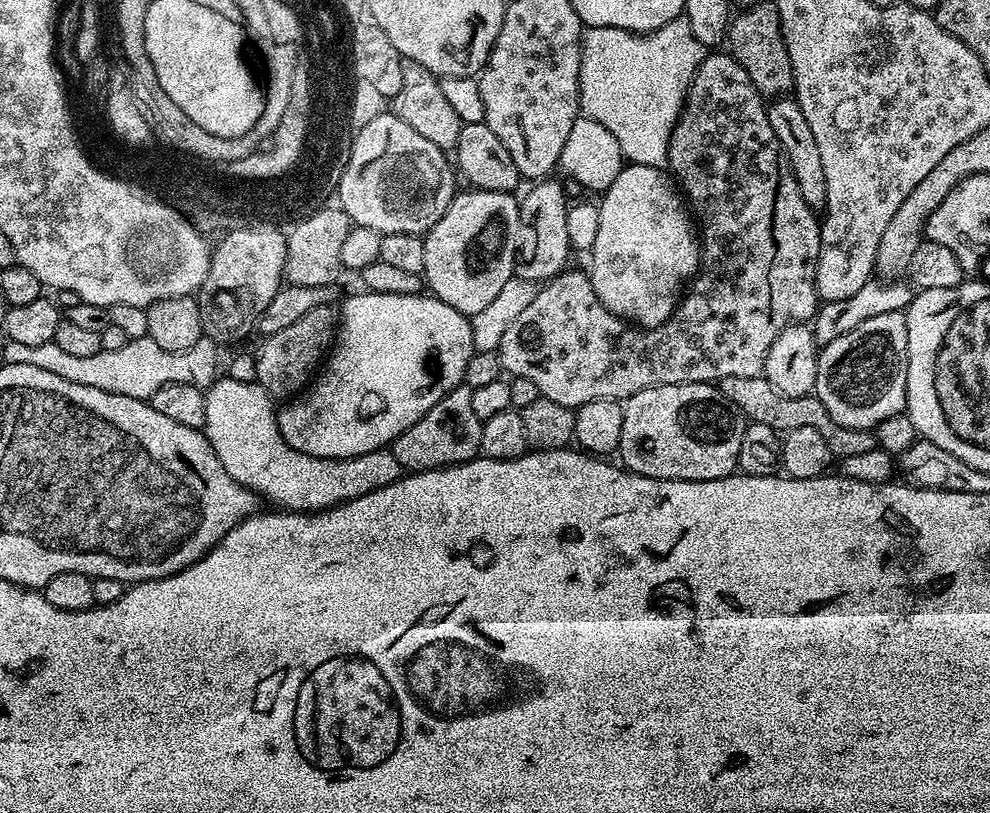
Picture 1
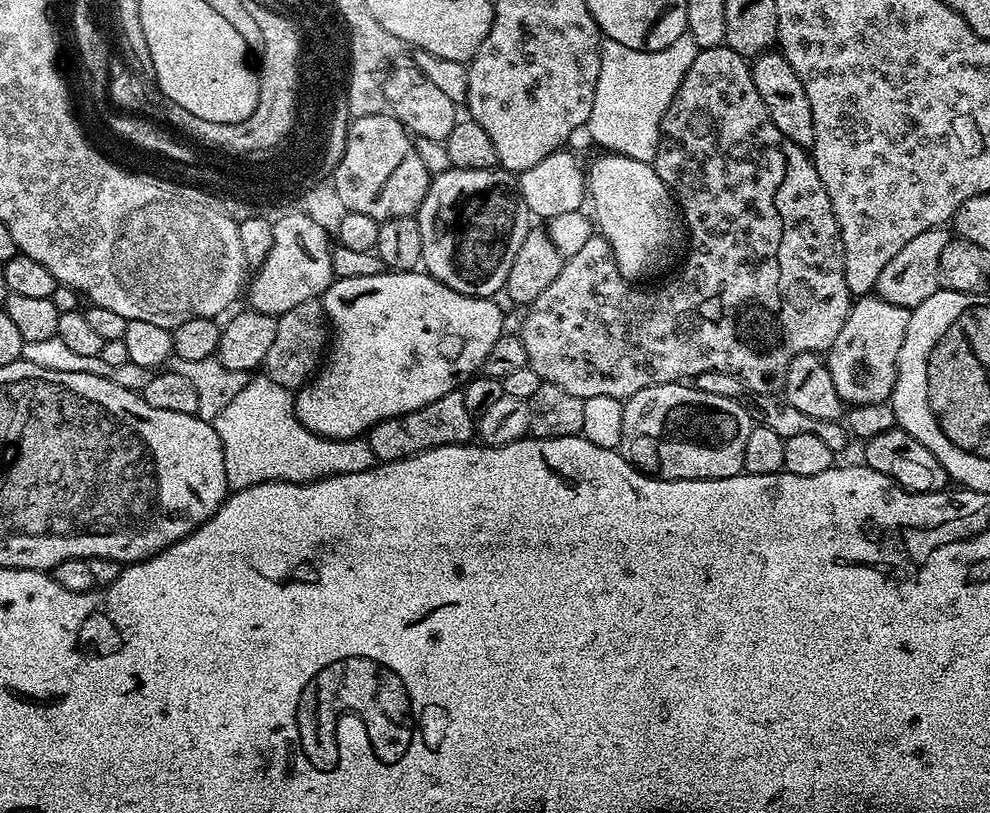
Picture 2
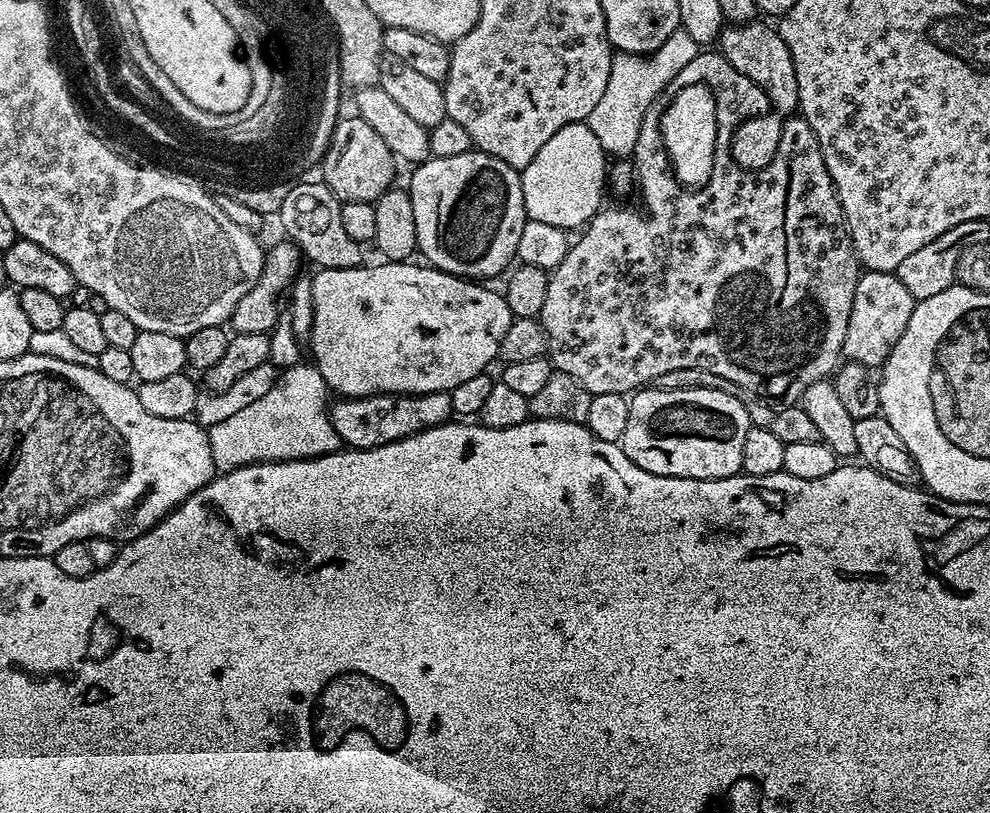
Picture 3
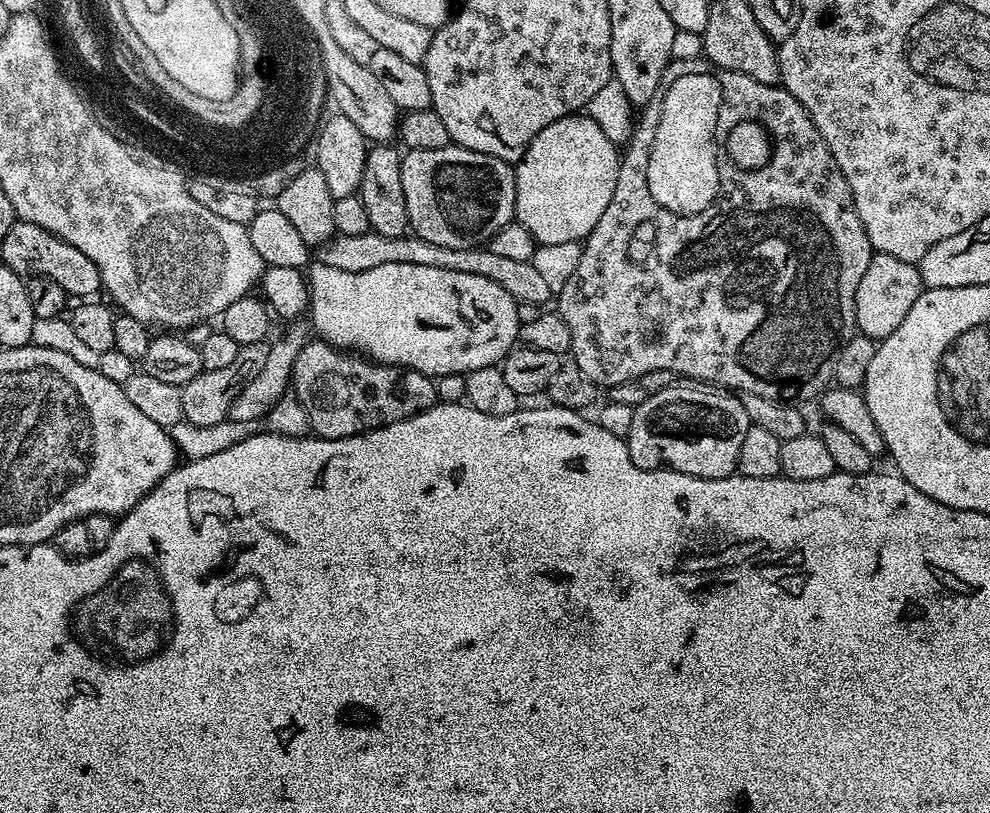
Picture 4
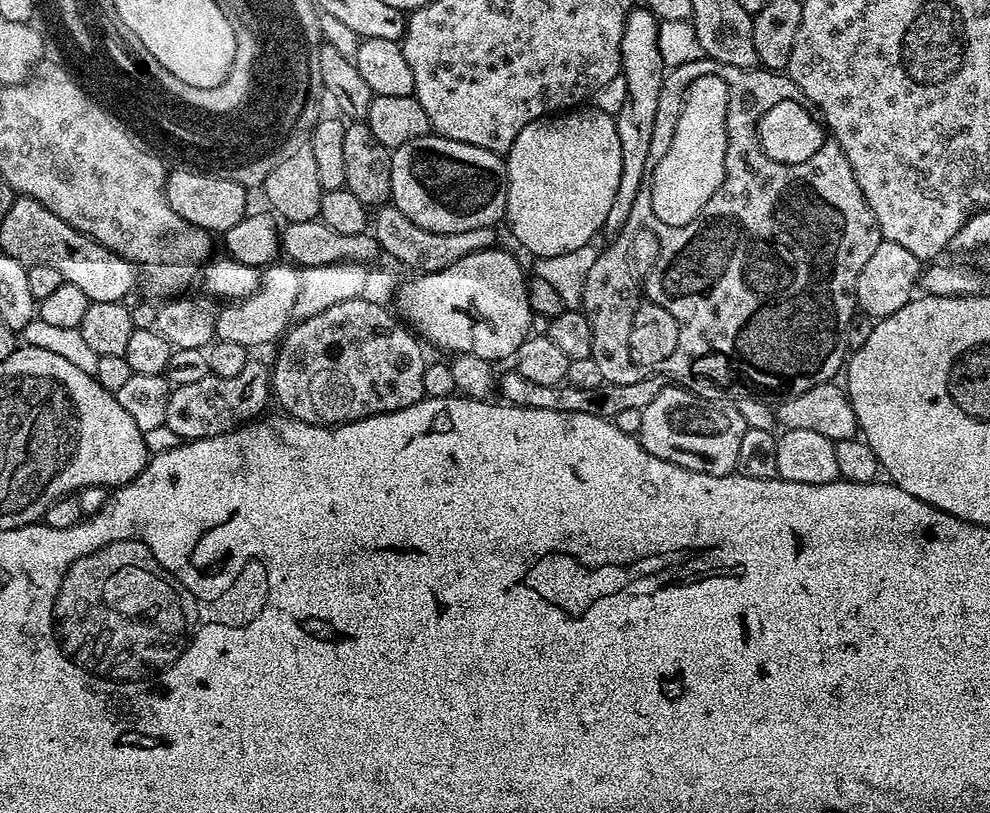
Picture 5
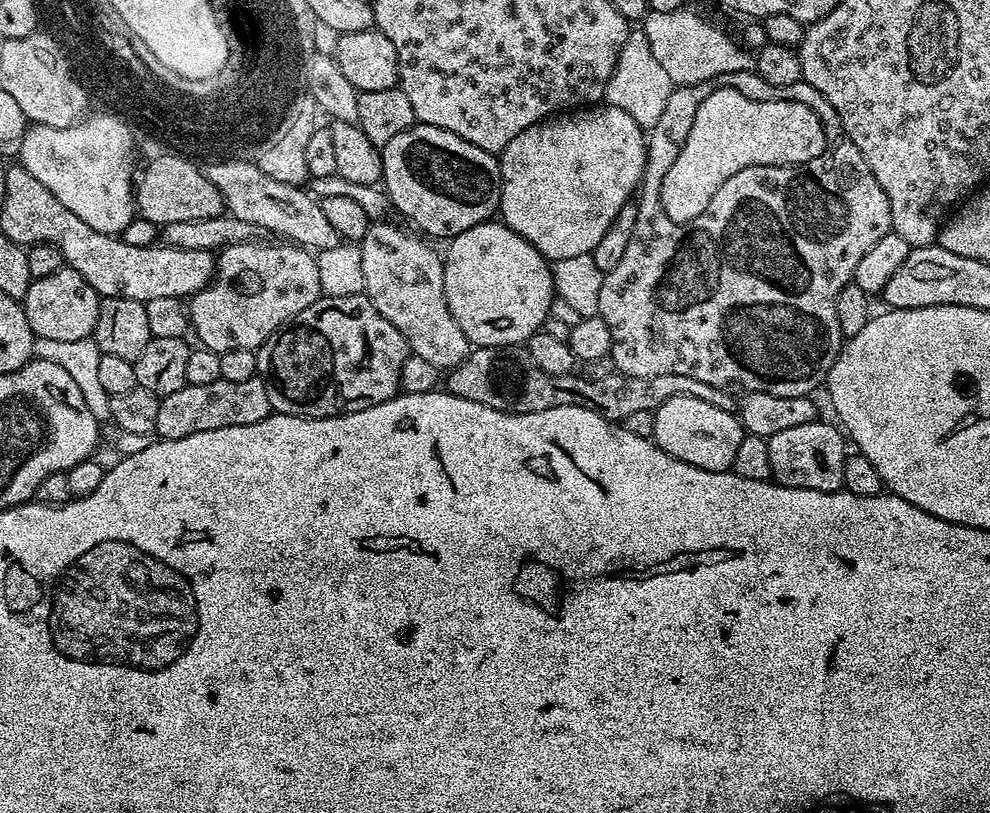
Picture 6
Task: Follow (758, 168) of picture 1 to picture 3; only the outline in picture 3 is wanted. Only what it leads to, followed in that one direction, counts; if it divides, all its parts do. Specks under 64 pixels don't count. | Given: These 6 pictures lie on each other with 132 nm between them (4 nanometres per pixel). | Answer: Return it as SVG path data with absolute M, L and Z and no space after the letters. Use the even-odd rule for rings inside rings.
M700 50L700 51L699 51L699 52L698 52L698 54L697 54L697 57L696 57L696 64L687 64L687 65L686 65L686 66L682 66L682 70L678 70L678 74L674 74L674 78L673 78L673 79L672 79L672 81L671 81L671 82L670 82L670 83L669 83L669 84L668 84L668 87L667 87L667 88L665 88L665 90L664 90L664 94L663 94L663 99L659 99L659 100L656 100L656 101L654 101L654 103L652 103L652 105L651 105L651 106L650 106L650 110L646 110L646 118L642 118L642 130L638 130L638 142L637 142L637 143L636 143L636 150L635 150L635 153L634 153L634 176L635 176L635 179L636 179L636 180L637 180L637 181L638 181L638 192L639 192L639 188L640 188L640 192L641 192L641 194L642 194L642 195L644 195L644 204L645 204L645 206L646 206L646 207L648 207L648 216L639 216L639 214L638 214L638 213L636 213L636 212L631 212L631 210L630 210L630 209L628 209L628 208L608 208L608 206L604 206L604 207L601 207L601 209L600 209L600 211L599 211L599 212L597 212L597 213L596 213L596 215L595 215L595 216L593 216L593 217L592 217L592 219L591 219L591 220L589 220L589 221L588 221L588 223L587 223L587 225L586 225L586 227L585 227L585 228L584 228L584 229L583 229L583 231L581 231L581 232L580 232L580 233L579 233L579 235L577 235L577 236L580 236L580 235L581 235L581 236L580 236L580 237L578 237L578 238L577 238L577 240L574 240L574 243L573 243L573 244L572 244L572 245L571 245L571 247L569 247L569 250L568 250L568 252L567 252L567 253L566 253L566 255L565 255L565 257L564 257L564 258L562 258L562 262L561 262L561 264L560 264L560 265L558 265L558 267L556 267L556 268L554 268L554 269L553 269L553 270L551 270L551 272L550 272L550 275L549 275L549 277L548 277L548 285L547 285L547 286L546 286L546 300L545 300L545 301L544 301L544 303L543 303L543 304L542 304L542 308L541 308L541 312L540 312L540 315L539 315L539 317L538 317L538 319L539 319L539 322L540 322L540 324L541 324L541 326L543 326L543 327L544 327L544 329L545 329L545 330L546 330L546 334L547 334L547 335L548 335L548 351L549 351L549 353L550 353L550 359L551 359L551 361L552 361L552 367L553 367L553 369L555 369L555 371L557 371L557 372L561 372L561 373L562 373L562 374L568 374L568 375L570 375L570 377L572 377L572 378L574 378L574 379L576 379L576 380L577 380L577 381L578 381L578 382L579 382L579 383L580 383L580 384L581 384L581 385L582 385L582 386L583 386L583 387L584 387L584 388L585 388L585 389L586 389L586 390L587 390L587 391L588 391L588 392L591 392L591 393L592 393L592 395L593 395L593 396L597 396L597 395L598 395L598 394L632 394L632 393L635 393L635 392L636 392L636 391L637 391L637 390L639 390L639 389L641 389L641 388L643 388L643 387L645 387L645 386L648 386L648 385L651 385L651 384L652 384L652 383L653 383L653 382L655 382L655 380L657 380L657 379L658 379L658 378L662 378L662 374L666 374L666 373L668 373L668 372L669 372L669 371L670 371L670 370L686 370L686 369L687 369L687 368L701 368L701 369L702 369L702 370L706 370L706 371L707 371L707 372L709 372L709 373L710 373L710 374L718 374L718 375L719 375L719 376L721 376L721 377L722 377L722 378L726 378L726 379L727 379L727 380L729 380L729 381L730 381L730 382L734 382L734 386L742 386L742 390L743 390L743 391L744 391L744 393L746 393L746 394L747 394L747 395L748 395L748 396L760 396L760 397L761 397L761 398L763 398L763 399L764 399L764 402L765 402L765 405L768 405L768 406L796 406L796 405L799 405L799 403L800 403L800 397L801 397L801 396L803 396L803 394L804 394L804 391L805 391L805 390L806 390L806 386L814 386L814 382L818 382L818 381L819 381L819 380L827 380L827 379L829 379L829 377L831 377L831 376L832 376L832 375L833 375L833 373L835 373L835 372L836 372L836 370L837 370L837 368L838 368L838 365L839 365L839 364L840 364L840 363L841 363L841 360L842 360L842 357L843 357L843 356L844 356L844 343L845 343L845 342L846 342L846 326L850 326L850 306L854 306L854 286L858 286L858 282L859 282L859 281L860 281L860 274L861 274L861 271L862 271L862 265L861 265L861 263L860 263L860 261L859 261L859 260L857 260L857 258L856 258L856 251L855 251L855 250L854 250L854 246L853 246L853 245L852 245L852 239L851 239L851 238L850 238L850 234L849 234L849 233L848 233L848 221L847 221L847 220L845 220L845 219L844 219L844 211L843 211L843 210L842 210L842 206L841 206L841 205L840 205L840 203L839 203L839 202L838 202L838 194L837 194L837 193L836 193L836 187L835 187L835 186L834 186L834 182L833 182L833 181L832 181L832 179L831 179L831 178L830 178L830 170L826 170L826 162L825 162L825 161L824 161L824 155L823 155L823 154L822 154L822 150L821 150L821 149L820 149L820 147L819 147L819 146L818 146L818 138L817 138L817 137L816 137L816 135L815 135L815 134L814 134L814 130L810 130L810 126L809 126L809 125L808 125L808 124L807 124L807 122L806 122L806 121L805 121L805 120L804 120L804 119L803 119L803 118L788 118L788 119L785 119L785 120L784 120L784 121L783 121L783 128L782 128L782 130L781 130L781 141L780 141L780 142L779 142L779 143L778 143L778 150L777 150L777 153L776 153L776 154L774 154L774 158L773 158L773 161L772 161L772 162L770 162L770 164L769 164L769 165L768 165L768 166L766 166L766 167L765 167L765 168L764 168L764 169L758 169L758 170L756 170L756 171L748 171L748 170L746 170L746 169L743 169L743 168L742 168L742 166L740 166L740 165L739 165L739 164L738 164L738 162L736 162L736 161L735 161L735 160L734 160L734 158L733 158L733 157L732 157L732 156L731 156L731 138L732 138L732 136L733 136L733 135L734 135L734 133L735 133L735 130L736 130L736 127L737 127L737 126L739 126L739 124L740 124L740 123L742 123L742 122L743 122L743 121L744 121L744 120L746 120L746 119L752 119L752 118L754 118L754 117L755 117L755 116L758 116L758 115L766 115L766 114L768 114L768 113L769 113L769 112L770 112L770 105L769 105L769 103L768 103L768 99L767 99L767 98L766 98L766 94L762 94L762 90L761 90L761 89L760 89L760 88L759 88L759 87L758 87L758 86L754 86L754 82L750 82L750 78L746 78L746 74L738 74L738 70L734 70L734 66L730 66L730 62L729 62L729 61L728 61L728 60L727 60L727 58L726 58L726 57L724 57L724 56L721 56L721 55L720 55L720 53L719 53L719 51L716 51L716 50ZM700 76L712 76L712 84L711 84L711 85L710 85L710 86L709 86L709 90L711 90L711 91L712 91L712 92L720 92L720 111L718 111L718 112L717 112L717 140L716 140L716 156L715 156L715 157L714 157L714 158L713 158L713 170L712 170L712 173L711 173L711 174L710 174L710 176L709 176L709 180L708 180L708 181L707 181L707 182L706 182L706 183L704 183L704 184L703 184L703 187L697 187L697 188L696 188L696 189L695 189L695 190L681 190L681 188L682 188L682 185L681 185L681 183L680 183L680 182L679 182L679 180L677 180L677 179L675 179L675 178L674 178L674 175L673 175L673 171L672 171L672 162L671 162L671 158L669 158L669 156L668 156L668 154L667 154L667 151L666 151L666 150L665 150L665 149L664 149L664 144L663 144L663 134L662 134L662 130L661 130L661 129L660 129L660 117L661 117L661 116L662 116L662 115L663 115L663 113L664 113L664 110L665 110L665 105L666 105L666 104L665 104L665 101L668 101L668 102L669 102L669 101L670 101L670 100L672 100L672 99L674 99L674 97L675 97L675 94L676 94L676 92L678 92L678 91L680 91L680 90L682 90L682 89L683 89L683 88L684 88L684 87L686 87L686 86L690 86L690 85L691 85L691 84L700 84ZM663 99L664 99L664 100L665 100L665 101L664 101L664 100L663 100ZM792 119L796 119L796 120L792 120ZM635 159L636 159L636 160L635 160ZM679 190L680 190L680 191L682 191L682 192L679 192Z

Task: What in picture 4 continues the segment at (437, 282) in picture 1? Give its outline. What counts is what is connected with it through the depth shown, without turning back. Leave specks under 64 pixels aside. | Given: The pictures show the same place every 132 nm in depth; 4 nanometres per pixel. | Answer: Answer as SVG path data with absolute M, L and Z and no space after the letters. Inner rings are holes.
M449 146L442 150L405 151L402 156L402 190L406 194L406 214L411 231L426 242L433 243L434 246L450 247L451 250L466 250L467 248L479 248L487 245L491 237L511 223L516 215L516 173L513 165L494 158L490 154L482 154L465 148Z

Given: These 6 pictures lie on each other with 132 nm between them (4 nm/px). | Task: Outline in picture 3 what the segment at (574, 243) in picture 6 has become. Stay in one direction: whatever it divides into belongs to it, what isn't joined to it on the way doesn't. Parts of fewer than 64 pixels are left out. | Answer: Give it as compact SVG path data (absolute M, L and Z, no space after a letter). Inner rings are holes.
M587 123L562 126L562 130L558 130L558 134L554 134L554 138L550 138L546 146L538 150L538 154L534 154L534 162L530 162L530 166L526 166L520 172L524 209L528 211L528 219L550 223L551 226L565 230L583 229L602 207L600 199L604 196L604 184L606 188L604 159L606 159L604 147L598 142L598 138L594 138L594 130L590 130Z

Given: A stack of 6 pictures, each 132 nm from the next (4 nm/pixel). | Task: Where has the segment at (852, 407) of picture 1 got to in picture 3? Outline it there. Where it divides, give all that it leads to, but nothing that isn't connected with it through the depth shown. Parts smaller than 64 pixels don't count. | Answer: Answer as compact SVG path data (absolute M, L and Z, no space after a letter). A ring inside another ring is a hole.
M861 271L858 286L854 286L854 306L850 306L850 326L846 326L844 356L867 368L879 369L888 360L898 338L902 338L917 303L895 272Z

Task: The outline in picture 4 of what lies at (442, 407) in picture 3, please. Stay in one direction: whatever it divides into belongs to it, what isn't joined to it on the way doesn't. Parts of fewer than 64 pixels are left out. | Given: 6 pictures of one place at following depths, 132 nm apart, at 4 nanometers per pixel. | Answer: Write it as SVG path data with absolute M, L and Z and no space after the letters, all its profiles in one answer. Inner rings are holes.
M309 339L294 362L291 391L308 417L308 428L321 440L350 438L422 414L437 404L436 380L418 370L377 364L351 350Z

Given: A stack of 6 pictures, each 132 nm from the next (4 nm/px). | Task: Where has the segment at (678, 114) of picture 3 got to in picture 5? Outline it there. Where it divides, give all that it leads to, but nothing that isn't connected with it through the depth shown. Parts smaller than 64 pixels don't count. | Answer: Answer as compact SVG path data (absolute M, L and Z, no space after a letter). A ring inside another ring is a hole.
M703 75L696 78L688 87L670 148L666 150L665 157L655 161L652 168L654 172L652 174L651 171L650 174L648 187L651 190L651 208L658 218L672 224L686 222L688 218L694 216L694 212L708 198L708 194L721 185L725 176L725 152L727 150L727 104L727 84L722 78Z

